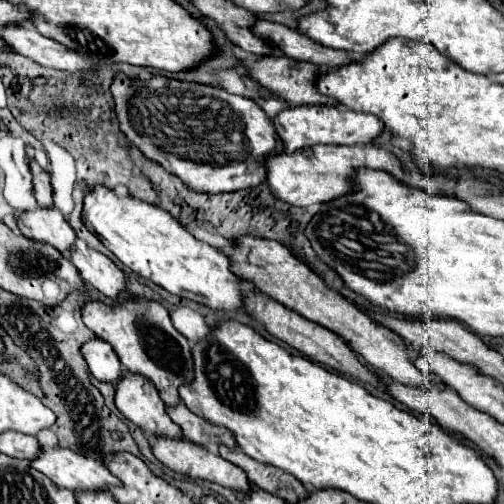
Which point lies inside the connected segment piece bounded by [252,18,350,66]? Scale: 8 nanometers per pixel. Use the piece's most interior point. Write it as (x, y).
(291, 43)

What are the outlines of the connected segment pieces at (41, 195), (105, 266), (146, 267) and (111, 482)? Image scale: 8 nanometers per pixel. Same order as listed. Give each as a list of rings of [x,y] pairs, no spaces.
[[[30,160],[30,168],[34,174],[34,196],[38,206],[42,208],[50,208],[52,206],[52,184],[50,184],[50,174],[36,162]]]
[[[74,248],[70,254],[70,260],[78,268],[84,282],[88,282],[96,290],[100,290],[104,296],[118,300],[128,290],[124,272],[120,268],[116,268],[116,264],[110,258],[106,258],[104,254],[96,252],[96,250],[88,250],[84,254],[78,248]]]
[[[96,186],[92,192],[86,194],[84,198],[84,210],[82,210],[82,220],[84,226],[130,270],[134,270],[138,276],[152,280],[154,284],[162,286],[170,294],[176,294],[186,300],[194,300],[198,304],[204,304],[212,310],[244,310],[244,292],[252,290],[256,292],[256,286],[240,276],[236,276],[230,270],[230,258],[220,252],[218,248],[194,238],[170,212],[146,204],[138,198],[118,198],[110,188]]]
[[[42,448],[42,454],[38,460],[32,460],[32,466],[46,474],[56,486],[72,492],[106,492],[110,486],[122,486],[122,482],[112,476],[104,464],[66,448]]]

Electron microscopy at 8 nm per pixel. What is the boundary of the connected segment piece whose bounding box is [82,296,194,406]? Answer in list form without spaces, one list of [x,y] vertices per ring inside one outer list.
[[[126,296],[114,308],[100,302],[88,302],[82,308],[82,318],[98,338],[106,340],[114,348],[128,372],[140,374],[154,382],[166,406],[180,404],[178,388],[194,380],[194,360],[190,354],[190,342],[172,326],[170,314],[164,306]]]

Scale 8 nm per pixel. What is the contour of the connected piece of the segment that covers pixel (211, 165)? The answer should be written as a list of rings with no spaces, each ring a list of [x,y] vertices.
[[[118,72],[112,80],[110,92],[114,98],[114,112],[122,134],[132,142],[148,160],[162,166],[168,174],[182,178],[182,182],[200,194],[234,192],[252,188],[264,182],[266,170],[262,162],[268,156],[282,152],[282,142],[276,136],[272,120],[250,98],[230,94],[218,86],[206,86],[196,82],[182,82],[162,74],[152,76],[146,86],[134,86],[138,80]]]

